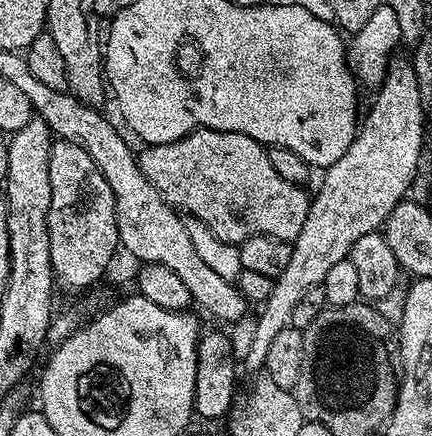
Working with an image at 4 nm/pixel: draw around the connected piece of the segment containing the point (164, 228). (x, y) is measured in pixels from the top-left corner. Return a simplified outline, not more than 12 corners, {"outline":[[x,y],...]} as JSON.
{"outline":[[28,71],[16,87],[54,138],[91,155],[115,195],[119,245],[187,283],[215,320],[246,316],[182,214],[92,105]]}

